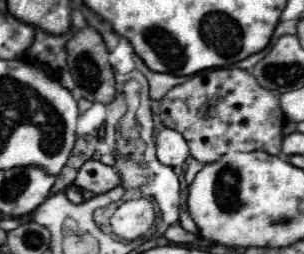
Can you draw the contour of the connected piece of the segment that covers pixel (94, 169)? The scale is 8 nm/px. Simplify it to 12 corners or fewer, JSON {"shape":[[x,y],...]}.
{"shape":[[90,159],[74,184],[102,194],[120,184],[116,168]]}

